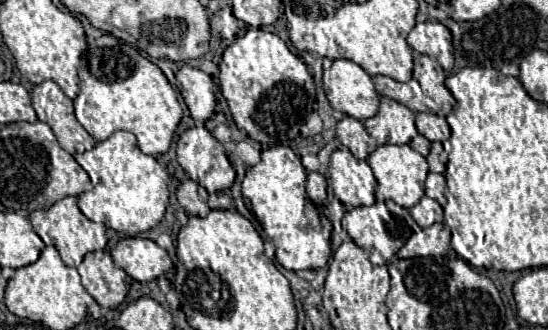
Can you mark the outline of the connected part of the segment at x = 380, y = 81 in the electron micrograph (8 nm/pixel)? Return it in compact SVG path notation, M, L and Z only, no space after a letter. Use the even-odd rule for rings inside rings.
M414 52L413 58L414 75L412 75L412 79L410 79L408 83L398 83L398 81L394 81L394 79L390 79L390 77L384 77L384 75L376 75L376 77L374 77L374 85L376 85L378 95L396 99L398 103L406 105L406 107L412 109L412 111L426 111L426 113L436 113L436 115L446 117L446 115L452 111L452 107L454 107L456 101L454 101L452 93L448 91L448 87L444 85L446 75L444 75L442 67L440 67L440 71L438 71L434 59L430 59L428 55L422 55L422 53Z

